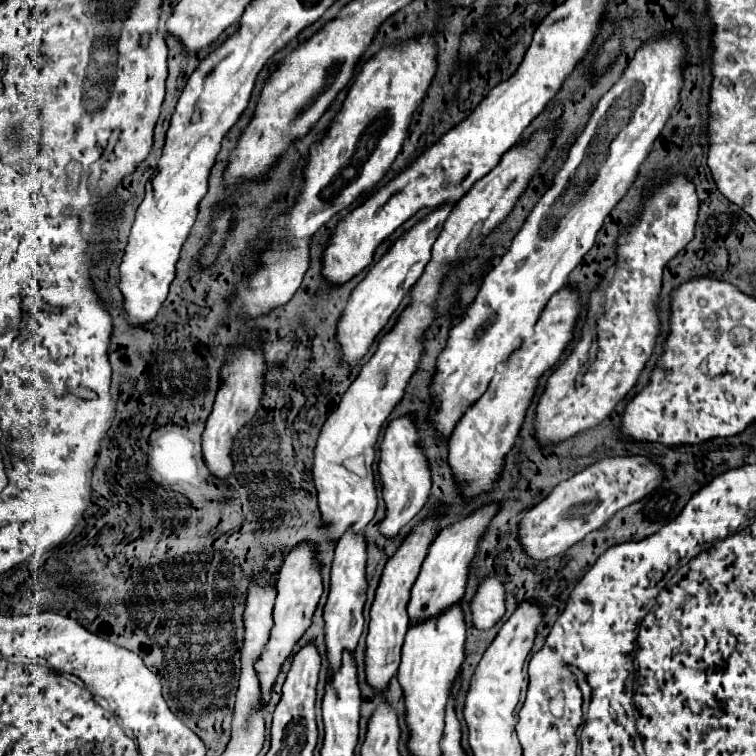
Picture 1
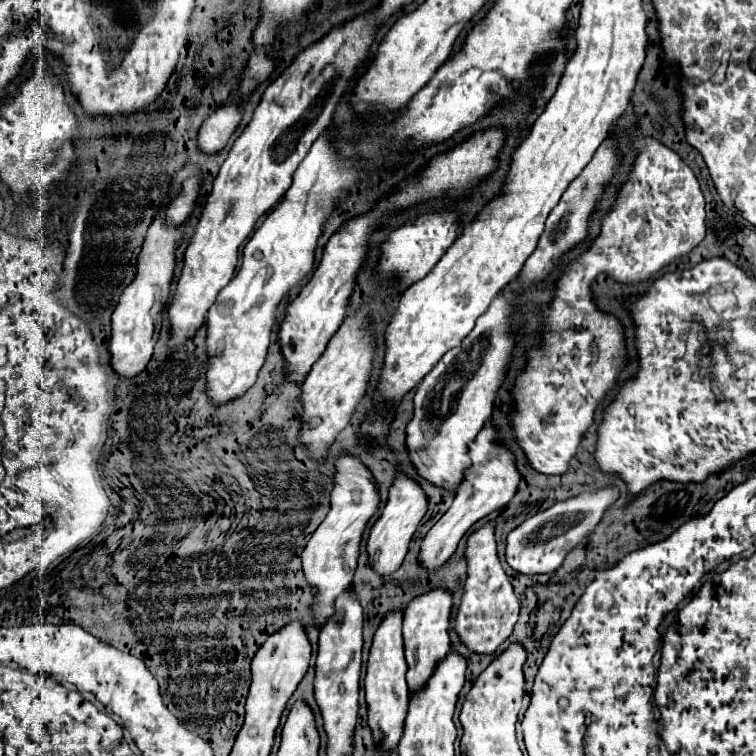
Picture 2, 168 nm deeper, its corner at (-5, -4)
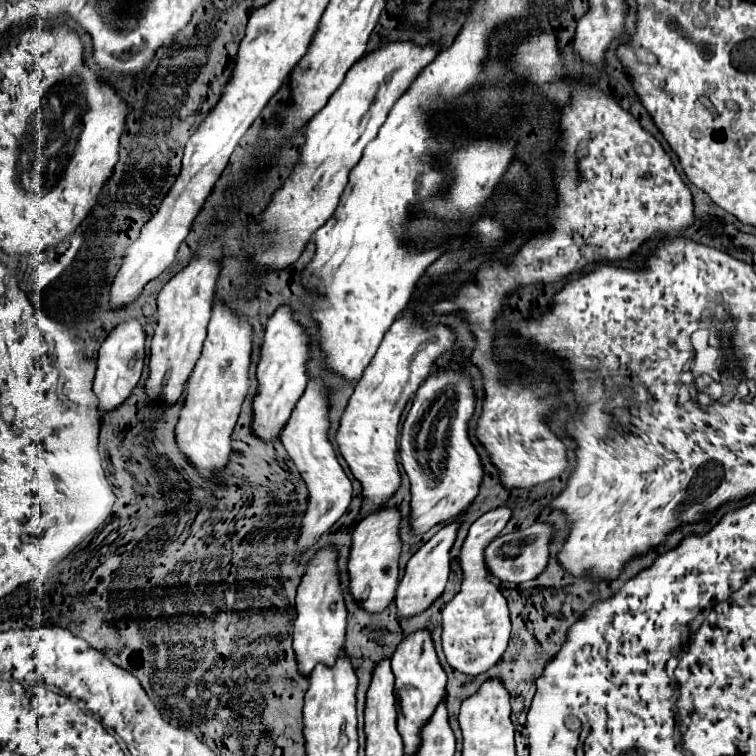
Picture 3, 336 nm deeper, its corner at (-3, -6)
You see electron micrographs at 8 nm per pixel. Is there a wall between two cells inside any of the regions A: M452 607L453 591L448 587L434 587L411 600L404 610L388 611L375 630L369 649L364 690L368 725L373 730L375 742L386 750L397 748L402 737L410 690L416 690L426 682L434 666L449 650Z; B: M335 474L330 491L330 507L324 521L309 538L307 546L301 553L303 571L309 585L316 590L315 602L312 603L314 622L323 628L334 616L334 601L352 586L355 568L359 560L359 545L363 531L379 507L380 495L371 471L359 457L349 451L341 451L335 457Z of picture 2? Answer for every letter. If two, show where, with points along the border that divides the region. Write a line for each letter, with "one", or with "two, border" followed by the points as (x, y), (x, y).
A: two, border (404, 610), (401, 634), (404, 659), (407, 666), (405, 679), (410, 689)
B: one

